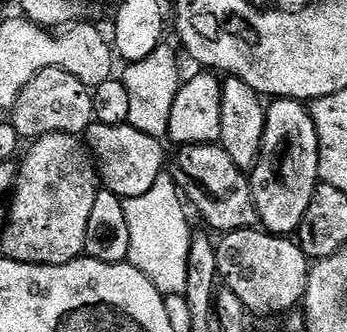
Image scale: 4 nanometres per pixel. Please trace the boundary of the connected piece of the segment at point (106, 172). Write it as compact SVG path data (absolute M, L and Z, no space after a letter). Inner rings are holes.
M93 121L81 134L81 139L86 152L97 163L97 175L102 188L123 201L145 195L167 163L167 154L161 145L163 143L158 138L133 128L129 123L111 125Z

